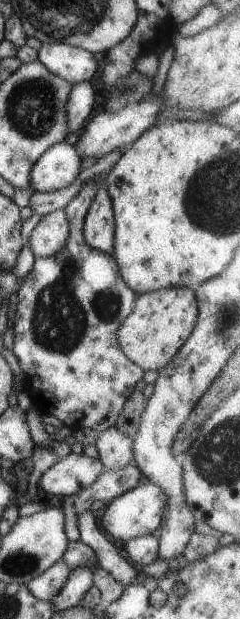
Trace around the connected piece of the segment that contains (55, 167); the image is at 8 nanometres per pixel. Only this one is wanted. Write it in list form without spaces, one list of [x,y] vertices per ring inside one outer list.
[[[65,140],[52,145],[31,168],[33,192],[52,192],[71,185],[82,171],[81,162],[81,155],[74,145]]]

